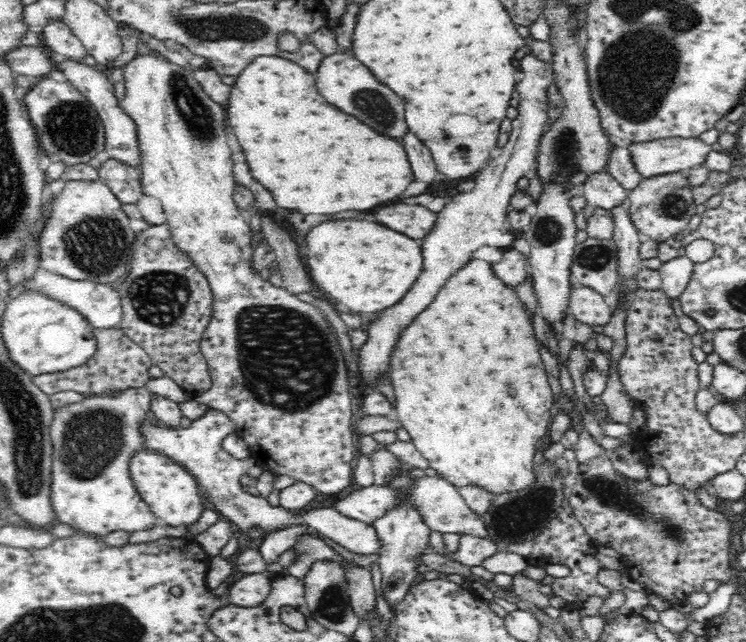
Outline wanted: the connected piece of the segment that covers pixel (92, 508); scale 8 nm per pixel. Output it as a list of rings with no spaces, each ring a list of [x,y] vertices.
[[[126,388],[118,394],[95,393],[82,400],[56,407],[50,436],[53,444],[53,471],[50,499],[58,522],[76,531],[105,537],[110,532],[126,530],[136,532],[158,524],[148,503],[144,501],[130,474],[130,462],[138,452],[146,451],[145,425],[157,424],[150,412],[152,398],[148,389]]]

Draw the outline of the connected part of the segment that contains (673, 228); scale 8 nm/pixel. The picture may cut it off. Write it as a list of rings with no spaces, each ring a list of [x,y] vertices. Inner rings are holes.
[[[667,172],[643,178],[636,188],[628,191],[628,212],[644,238],[653,241],[667,241],[678,234],[685,234],[695,224],[697,204],[694,202],[693,188],[686,172]]]

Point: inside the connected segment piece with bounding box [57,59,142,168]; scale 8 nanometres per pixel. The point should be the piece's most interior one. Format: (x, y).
(121, 139)

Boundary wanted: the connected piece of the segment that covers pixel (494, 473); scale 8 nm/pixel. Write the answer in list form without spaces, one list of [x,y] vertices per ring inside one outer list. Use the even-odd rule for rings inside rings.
[[[479,257],[478,260],[470,258],[461,269],[446,279],[446,282],[438,290],[438,294],[434,296],[432,304],[424,312],[415,316],[406,329],[402,329],[402,334],[392,348],[390,362],[388,362],[388,377],[392,383],[392,390],[394,390],[394,408],[396,408],[398,422],[408,432],[408,436],[412,438],[412,444],[424,456],[424,460],[428,462],[430,468],[436,470],[440,477],[457,489],[474,487],[488,494],[498,495],[520,492],[524,488],[530,488],[536,482],[533,472],[536,446],[540,444],[540,440],[546,440],[546,433],[551,423],[549,412],[554,403],[554,393],[542,363],[540,344],[535,338],[533,324],[530,324],[530,319],[524,310],[524,304],[520,302],[515,290],[502,284],[496,278],[488,261],[483,261]]]

